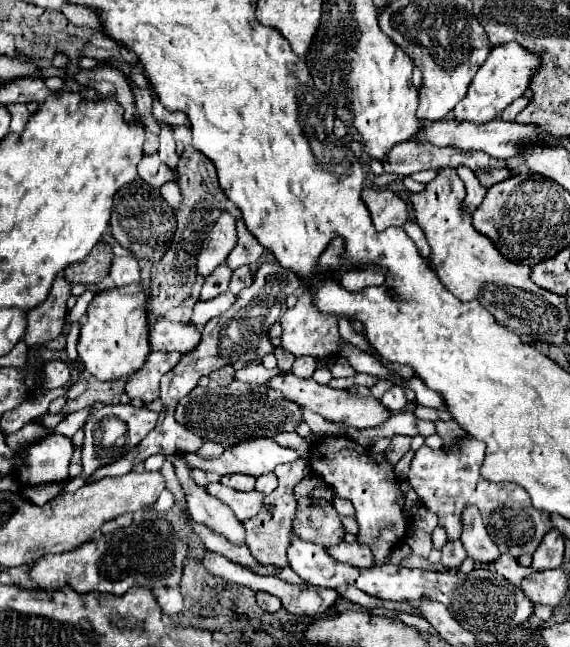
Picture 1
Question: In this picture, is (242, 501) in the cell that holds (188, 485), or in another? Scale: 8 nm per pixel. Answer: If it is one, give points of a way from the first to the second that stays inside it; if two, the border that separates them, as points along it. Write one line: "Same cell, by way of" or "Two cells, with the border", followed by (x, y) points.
Two cells, with the border (205, 487), (205, 490), (211, 496), (215, 496), (223, 504), (226, 504), (235, 513), (237, 520), (243, 523)

